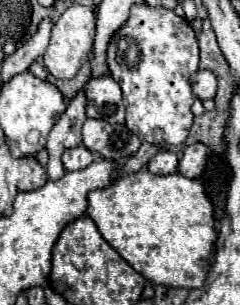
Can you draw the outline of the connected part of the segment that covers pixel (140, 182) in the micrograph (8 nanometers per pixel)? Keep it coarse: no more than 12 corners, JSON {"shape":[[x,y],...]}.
{"shape":[[147,169],[89,193],[85,215],[149,283],[199,289],[213,205]]}

